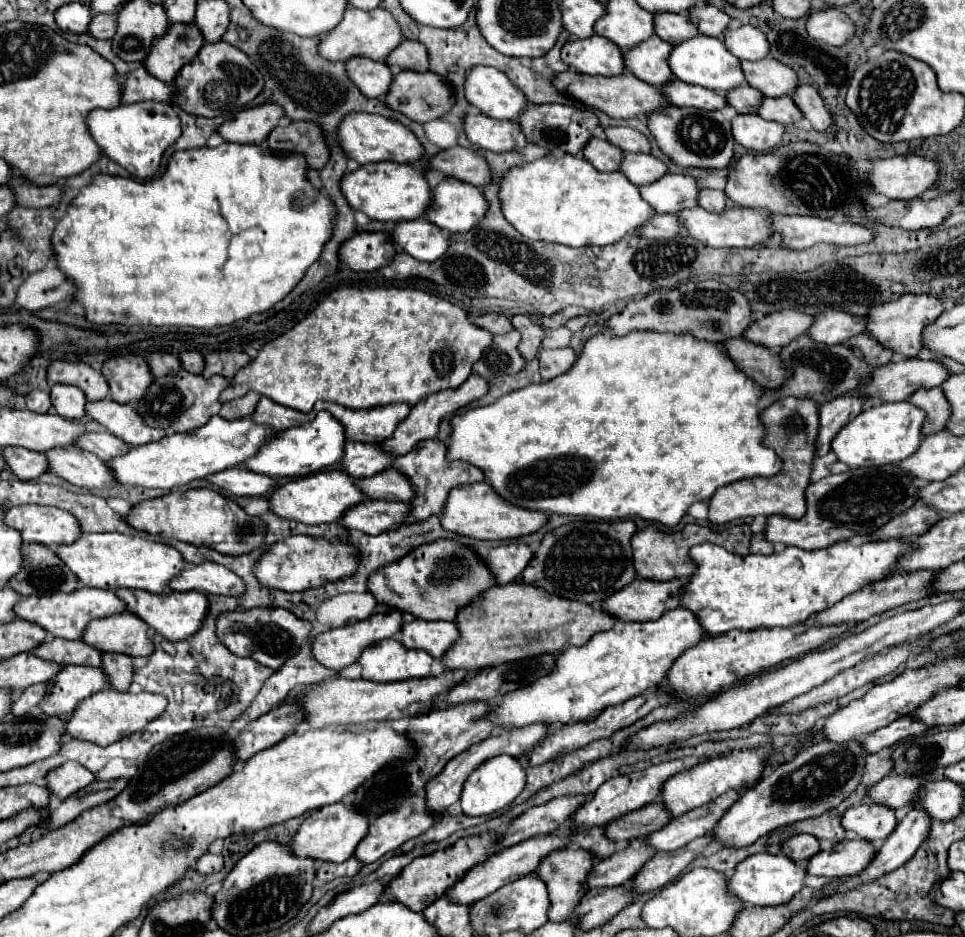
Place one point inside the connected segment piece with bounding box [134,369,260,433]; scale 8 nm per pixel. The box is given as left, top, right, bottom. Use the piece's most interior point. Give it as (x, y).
(183, 402)

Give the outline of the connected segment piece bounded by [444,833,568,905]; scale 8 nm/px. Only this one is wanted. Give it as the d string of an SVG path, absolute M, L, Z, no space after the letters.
M558 833L558 835L538 835L538 837L534 837L534 839L522 841L522 843L518 843L518 845L512 845L512 847L508 847L508 849L504 849L504 851L494 853L494 855L488 857L486 861L474 865L470 871L466 871L466 875L464 875L460 881L456 881L456 883L444 893L444 897L448 897L448 899L450 899L452 903L456 903L456 905L472 905L474 901L478 901L478 899L482 899L482 897L494 893L494 891L500 889L502 885L506 885L506 883L510 883L510 881L514 881L514 879L518 879L518 877L530 875L530 873L538 867L538 863L542 861L542 857L546 857L550 851L562 849L562 847L566 847L566 845L568 845L568 837L566 837L564 833Z

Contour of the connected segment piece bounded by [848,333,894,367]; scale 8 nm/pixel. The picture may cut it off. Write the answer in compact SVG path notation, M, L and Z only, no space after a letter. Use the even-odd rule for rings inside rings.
M862 333L862 335L856 335L848 341L848 345L852 345L854 349L860 349L862 355L866 357L866 361L874 367L880 367L880 365L886 365L892 361L892 355L894 351L892 349L886 349L880 341L874 341L874 337L870 337L870 333Z

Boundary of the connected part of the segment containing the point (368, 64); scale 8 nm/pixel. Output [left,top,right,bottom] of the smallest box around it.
[346,57,392,99]

